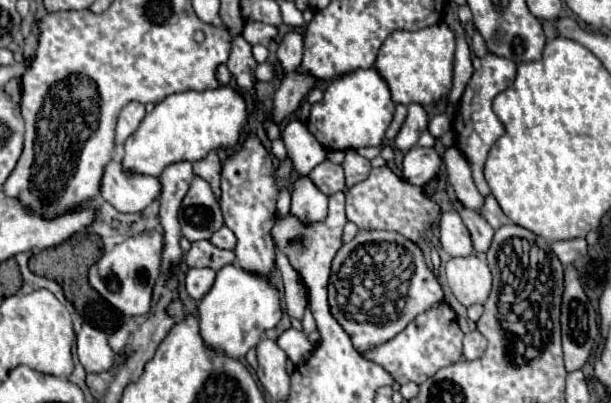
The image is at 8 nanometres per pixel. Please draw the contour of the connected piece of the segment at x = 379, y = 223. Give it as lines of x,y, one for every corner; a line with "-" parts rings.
381,167
379,169
379,189
375,189
375,217
371,221
371,227
363,227
363,229
397,231
417,243
421,233
429,231
433,221
437,221
439,215
441,215
439,205
435,201
431,201
423,193
421,187
413,187
405,179
397,177
389,167

